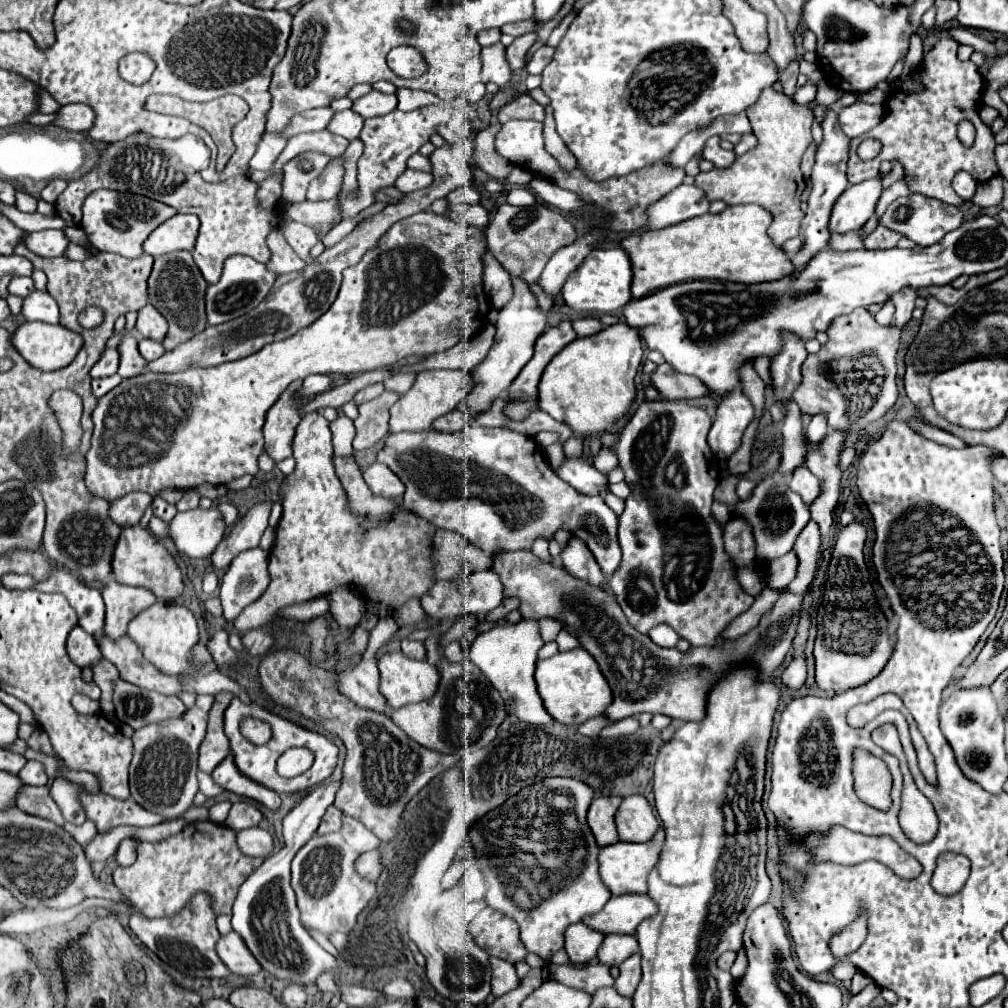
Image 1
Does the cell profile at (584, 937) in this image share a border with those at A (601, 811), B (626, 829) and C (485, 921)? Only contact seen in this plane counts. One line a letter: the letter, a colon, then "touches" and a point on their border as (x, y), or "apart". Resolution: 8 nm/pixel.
A: apart
B: apart
C: apart

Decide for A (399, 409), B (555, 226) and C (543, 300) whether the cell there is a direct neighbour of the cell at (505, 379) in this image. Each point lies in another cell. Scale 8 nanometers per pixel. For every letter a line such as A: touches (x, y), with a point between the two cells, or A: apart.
A: touches (469, 391)
B: touches (521, 278)
C: touches (535, 299)

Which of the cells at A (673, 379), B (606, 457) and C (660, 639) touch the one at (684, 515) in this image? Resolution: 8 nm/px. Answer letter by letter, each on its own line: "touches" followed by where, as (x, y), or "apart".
A: touches (671, 400)
B: touches (615, 455)
C: touches (668, 625)

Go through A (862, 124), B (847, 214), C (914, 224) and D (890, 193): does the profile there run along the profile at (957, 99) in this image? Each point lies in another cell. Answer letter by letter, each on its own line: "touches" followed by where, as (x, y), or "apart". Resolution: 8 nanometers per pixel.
A: touches (874, 126)
B: touches (864, 180)
C: touches (936, 198)
D: touches (907, 184)

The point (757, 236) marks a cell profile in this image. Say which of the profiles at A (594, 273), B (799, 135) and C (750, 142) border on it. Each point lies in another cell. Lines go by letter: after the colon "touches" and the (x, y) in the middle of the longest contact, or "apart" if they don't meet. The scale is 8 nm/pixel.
A: touches (631, 268)
B: touches (771, 221)
C: apart

